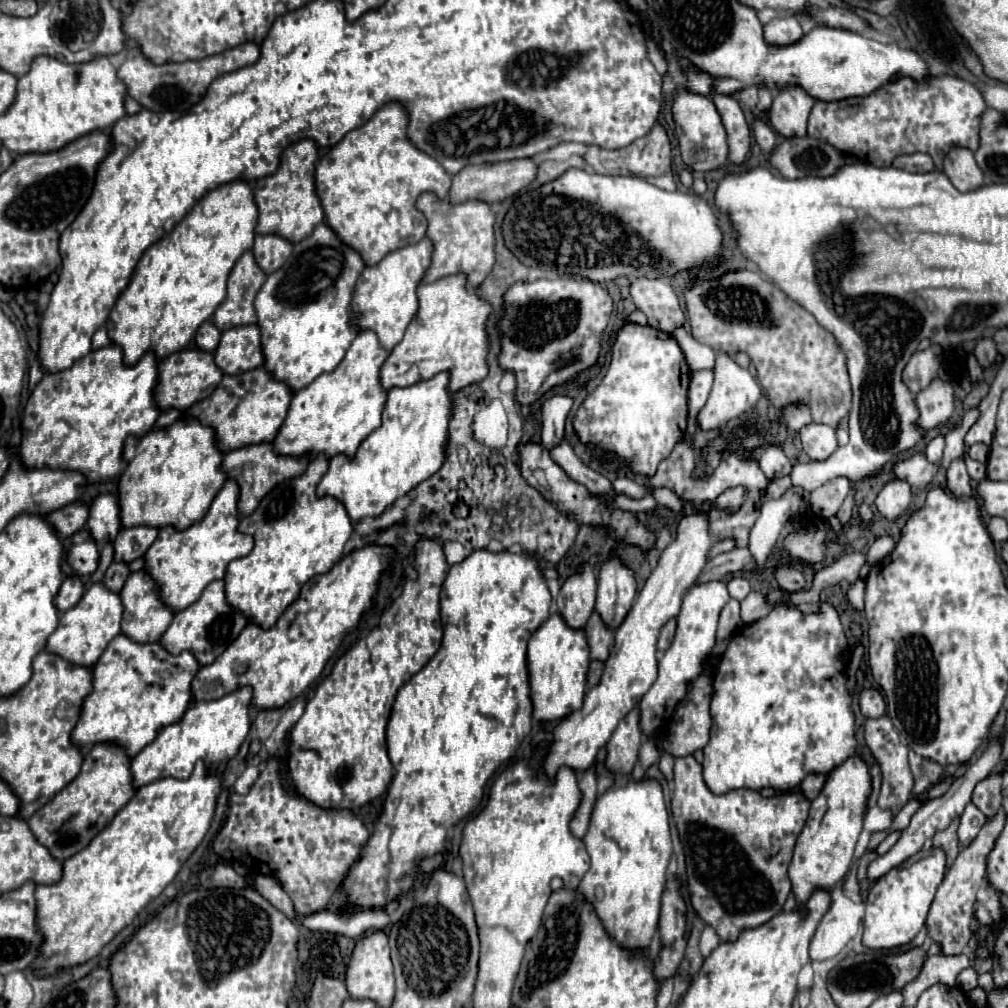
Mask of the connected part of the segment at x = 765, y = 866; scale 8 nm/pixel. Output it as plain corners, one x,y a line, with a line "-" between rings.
683,756
675,760
671,812
687,856
687,882
691,904
703,918
703,922
715,928
721,940
737,940
743,930
757,928
783,910
783,904
791,892
787,868
793,856
797,836
805,826
809,806
811,802
799,792
785,792
763,798
759,792
743,788
717,796
707,788
703,780
703,768
693,756

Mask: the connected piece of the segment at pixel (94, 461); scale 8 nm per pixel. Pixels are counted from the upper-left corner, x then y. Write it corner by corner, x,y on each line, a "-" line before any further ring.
119,346
89,352
67,370
45,372
23,412
19,462
25,468
67,468
71,472
83,472
87,484
119,476
125,468
121,458
125,438
145,436
159,416
153,400
155,384
155,354
147,352
135,366
125,366

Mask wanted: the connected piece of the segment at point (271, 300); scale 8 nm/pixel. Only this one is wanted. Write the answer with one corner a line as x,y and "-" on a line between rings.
321,222
313,234
293,246
293,254
285,262
283,268
273,272
265,284
261,286
257,298
255,298
255,314
259,332
263,336
263,356
265,364
263,368
279,382
285,382
291,392
299,392
301,388
309,386
317,376
325,372
333,372
337,364
343,360
347,348
357,336
357,330
351,326
351,298
353,288
363,272
365,264
361,256
345,246
335,232

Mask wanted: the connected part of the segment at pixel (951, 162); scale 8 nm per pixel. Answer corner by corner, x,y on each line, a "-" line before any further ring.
951,148
943,160
943,172
959,192
969,192
983,184
983,172
975,164
973,152
967,148

